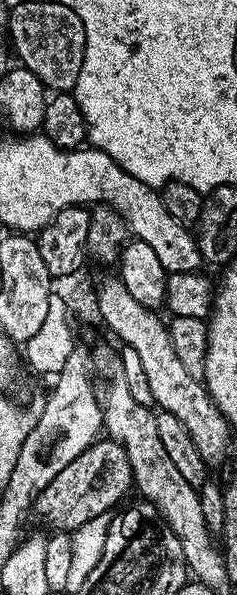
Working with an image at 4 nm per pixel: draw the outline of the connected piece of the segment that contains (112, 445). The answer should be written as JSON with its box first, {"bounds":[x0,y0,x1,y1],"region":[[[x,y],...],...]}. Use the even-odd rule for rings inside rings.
{"bounds":[33,438,134,534],"region":[[[99,438],[94,441],[80,458],[76,458],[44,490],[40,490],[34,499],[33,515],[38,515],[46,524],[51,524],[54,532],[73,534],[84,522],[92,522],[92,518],[100,518],[109,513],[109,508],[117,509],[123,503],[126,491],[131,491],[134,483],[132,466],[128,462],[128,454],[124,454],[124,446],[115,440]]]}

